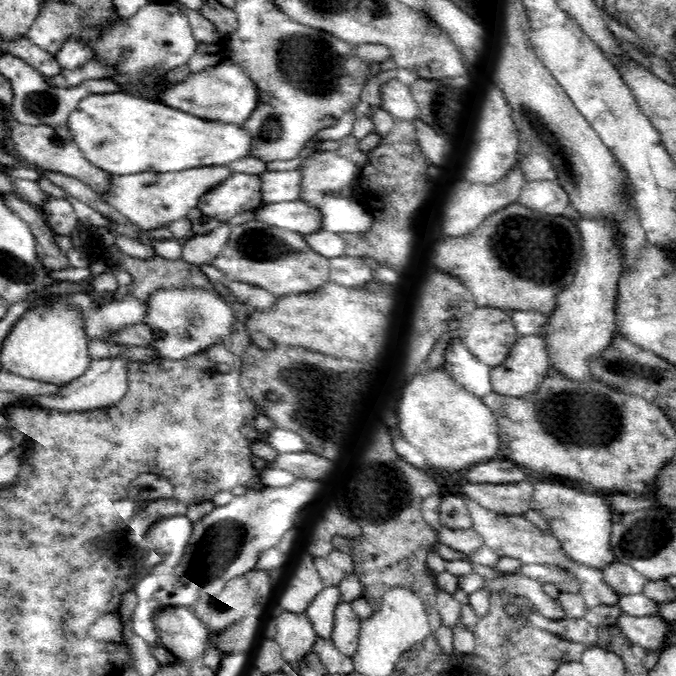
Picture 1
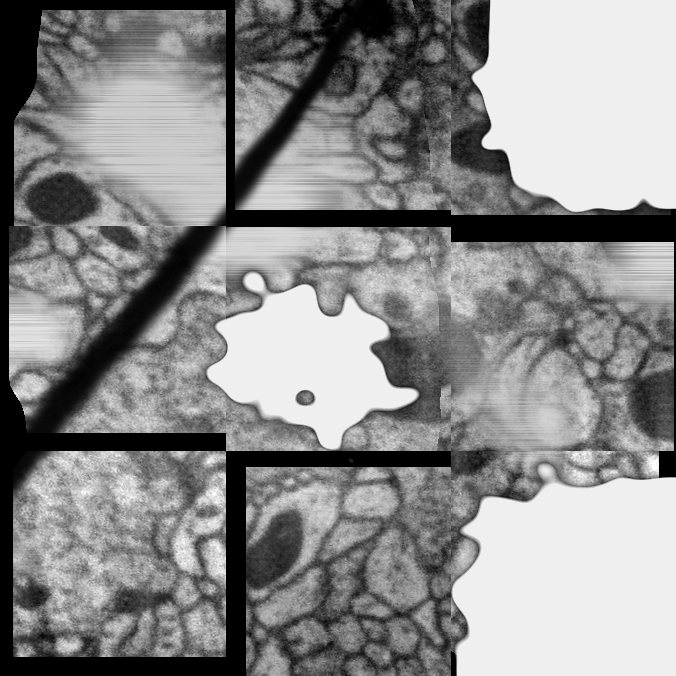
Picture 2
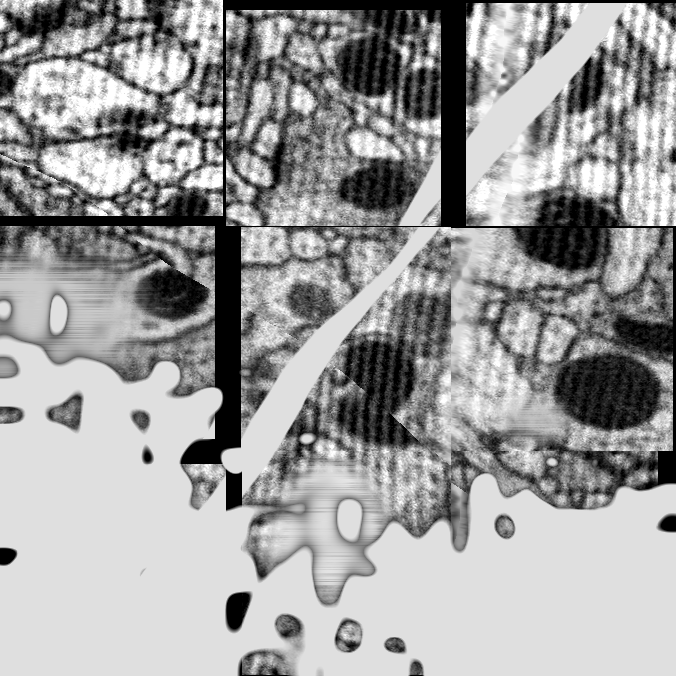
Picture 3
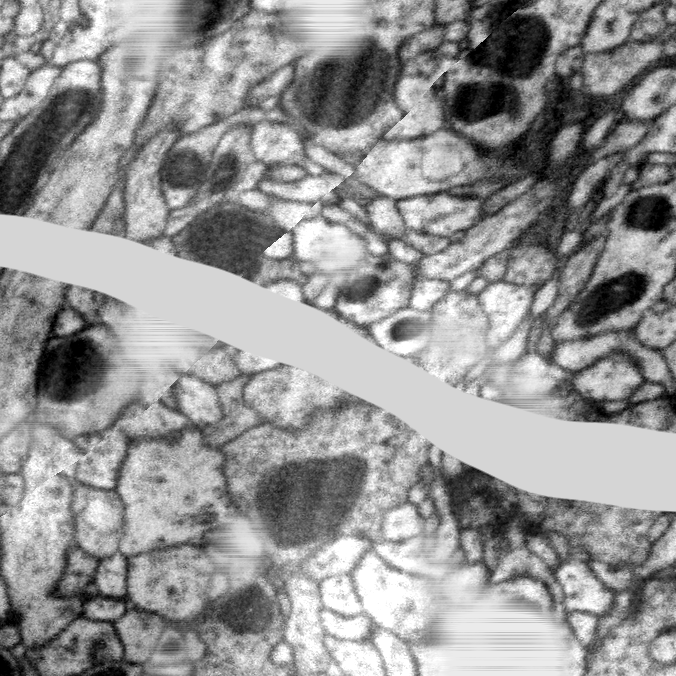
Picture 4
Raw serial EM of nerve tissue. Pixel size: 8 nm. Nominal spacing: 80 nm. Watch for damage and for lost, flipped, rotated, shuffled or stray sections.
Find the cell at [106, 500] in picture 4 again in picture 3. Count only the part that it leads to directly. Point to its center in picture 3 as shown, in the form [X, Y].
[559, 334]

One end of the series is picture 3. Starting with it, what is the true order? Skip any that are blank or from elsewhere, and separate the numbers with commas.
3, 2, 1, 4

